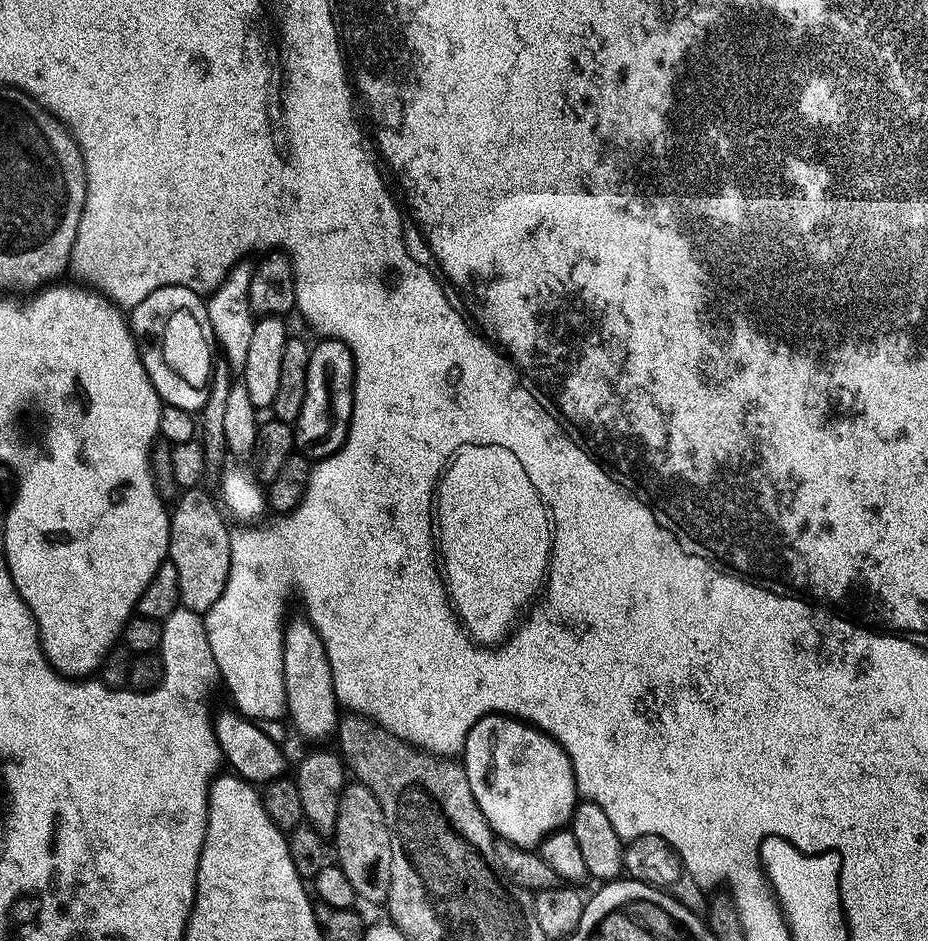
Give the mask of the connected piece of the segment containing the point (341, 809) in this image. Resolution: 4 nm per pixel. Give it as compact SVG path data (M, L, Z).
M345 783L338 802L335 836L335 863L340 865L342 874L346 874L350 886L354 886L357 897L383 905L390 888L390 830L384 821L382 806L378 806L378 798L374 798L365 784Z

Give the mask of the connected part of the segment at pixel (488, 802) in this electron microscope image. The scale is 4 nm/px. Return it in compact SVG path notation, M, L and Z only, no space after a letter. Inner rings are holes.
M503 714L484 716L468 732L462 763L470 790L474 790L474 802L478 802L486 822L501 841L509 840L516 848L535 849L549 834L561 831L571 821L578 803L572 763L557 740L540 729Z

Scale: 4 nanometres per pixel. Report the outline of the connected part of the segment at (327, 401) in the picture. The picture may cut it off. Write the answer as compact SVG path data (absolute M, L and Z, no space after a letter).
M331 338L317 341L317 344L311 345L310 362L306 366L306 396L302 398L302 410L294 425L296 448L312 462L332 456L344 444L348 436L348 423L352 420L352 382L356 379L352 351L342 341Z

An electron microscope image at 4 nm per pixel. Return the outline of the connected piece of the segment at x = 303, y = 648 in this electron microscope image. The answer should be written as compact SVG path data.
M300 618L300 620L289 619L284 626L284 653L282 654L282 670L284 671L284 685L286 686L286 716L287 719L292 719L292 724L296 727L296 732L300 736L305 736L308 740L320 740L316 742L324 742L324 739L331 737L335 733L342 715L341 709L336 702L336 691L334 690L334 682L332 681L332 675L330 674L330 662L326 658L324 653L324 643L322 638L314 630L314 626L307 618Z

